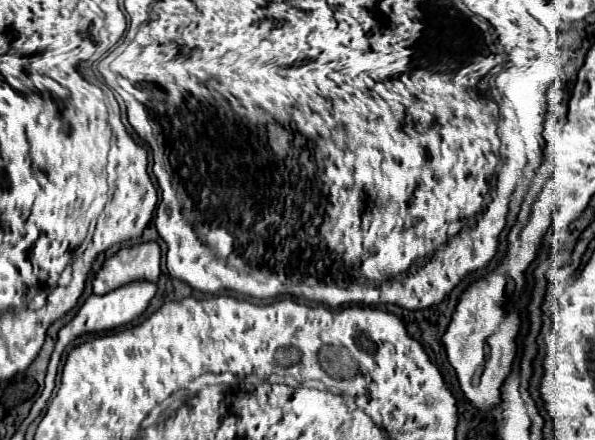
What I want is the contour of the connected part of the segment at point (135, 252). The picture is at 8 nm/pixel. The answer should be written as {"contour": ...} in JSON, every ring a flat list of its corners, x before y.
{"contour":[[142,243,130,249,122,249,110,257,96,273,94,293,106,295,112,289,134,281,152,281,160,277,160,247,158,243]]}

